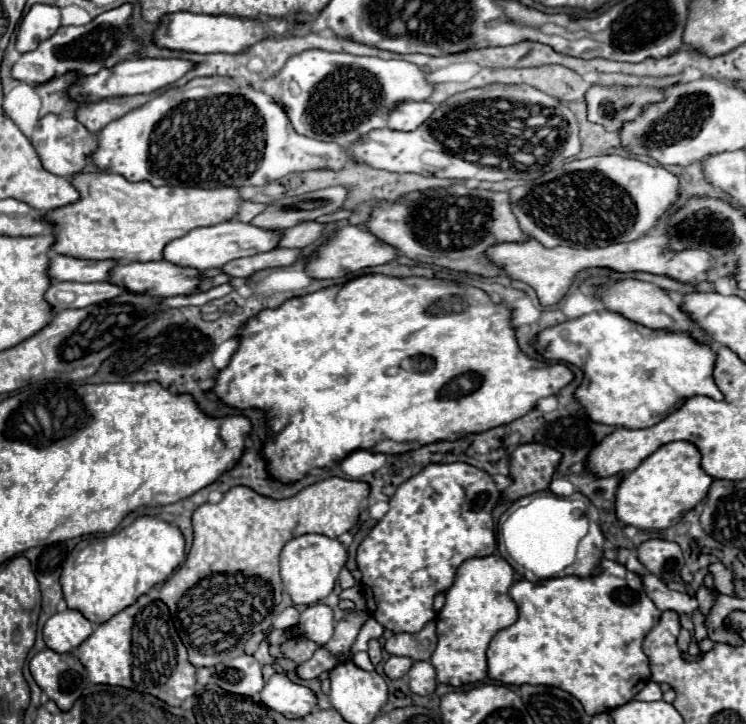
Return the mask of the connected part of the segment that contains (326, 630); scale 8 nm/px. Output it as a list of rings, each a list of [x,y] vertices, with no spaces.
[[[309,605],[301,611],[299,621],[287,629],[274,629],[270,634],[270,644],[280,646],[290,637],[301,635],[323,645],[333,635],[333,611],[327,605]]]

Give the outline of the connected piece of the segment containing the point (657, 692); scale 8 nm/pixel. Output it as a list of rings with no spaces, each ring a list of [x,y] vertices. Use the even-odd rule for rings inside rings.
[[[649,681],[645,685],[645,689],[635,699],[641,699],[641,701],[659,701],[661,697],[663,697],[663,691],[659,689],[659,685],[655,681]]]

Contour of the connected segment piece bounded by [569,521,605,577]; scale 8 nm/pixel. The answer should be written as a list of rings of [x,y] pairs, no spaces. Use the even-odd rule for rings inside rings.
[[[589,523],[589,533],[581,539],[579,549],[577,549],[577,559],[575,565],[569,567],[569,575],[597,575],[599,573],[599,561],[603,557],[603,533],[597,523]]]

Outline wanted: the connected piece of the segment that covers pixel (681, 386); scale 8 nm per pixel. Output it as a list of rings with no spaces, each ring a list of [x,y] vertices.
[[[593,311],[581,315],[577,319],[569,319],[555,327],[549,327],[537,335],[537,351],[551,361],[565,361],[577,365],[585,371],[585,379],[575,393],[575,399],[587,409],[587,415],[593,421],[627,427],[627,429],[643,429],[663,421],[671,409],[687,401],[695,395],[707,395],[711,399],[721,401],[723,393],[719,391],[713,379],[713,367],[717,361],[717,351],[711,343],[701,343],[689,333],[671,333],[663,329],[649,329],[627,317],[613,311]]]

